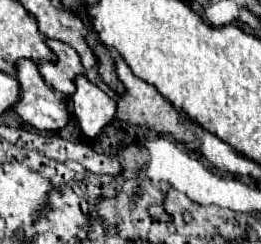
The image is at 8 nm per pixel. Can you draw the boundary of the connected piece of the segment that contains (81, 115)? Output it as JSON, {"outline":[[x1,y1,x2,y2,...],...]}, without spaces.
{"outline":[[85,76,75,78,77,92,73,94,73,108,79,126,87,138,99,138,103,128,113,122,117,104,101,88,89,82]]}

